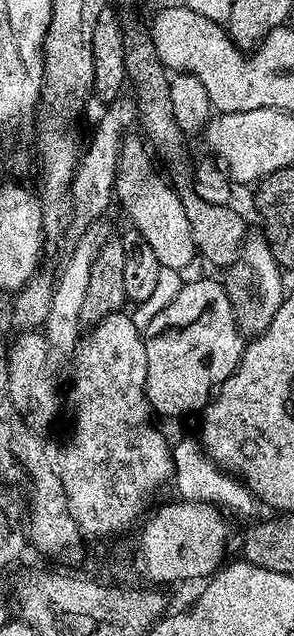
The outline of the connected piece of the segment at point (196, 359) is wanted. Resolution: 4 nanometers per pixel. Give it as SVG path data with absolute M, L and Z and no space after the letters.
M208 276L202 277L200 280L185 284L178 292L170 304L160 313L156 315L157 322L162 328L158 334L148 335L145 338L145 351L147 352L147 380L145 381L145 396L149 399L149 405L154 411L157 410L161 414L193 414L204 411L205 407L209 405L216 388L216 384L232 370L233 364L237 363L237 354L240 354L240 342L238 339L243 335L241 327L238 325L237 311L235 309L234 299L229 299L229 294L217 282L212 282Z

